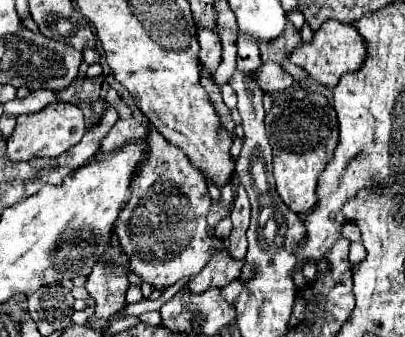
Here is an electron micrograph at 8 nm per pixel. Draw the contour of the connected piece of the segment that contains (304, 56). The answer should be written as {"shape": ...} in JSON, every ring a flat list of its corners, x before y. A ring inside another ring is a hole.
{"shape":[[326,20,322,28,316,32,316,36,310,42,300,42,288,58,302,70,306,70,320,84,336,86,342,74,358,70,364,56,366,56,366,44,362,42,362,36,358,34,358,30,354,30,354,26]]}

